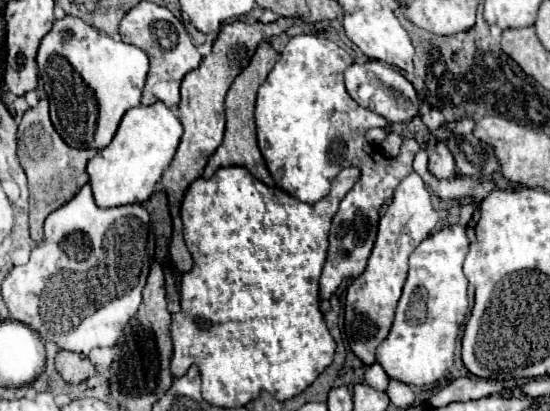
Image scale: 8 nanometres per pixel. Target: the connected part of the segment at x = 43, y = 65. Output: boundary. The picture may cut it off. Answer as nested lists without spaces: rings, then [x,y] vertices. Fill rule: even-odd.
[[[76,16],[56,20],[38,48],[38,72],[50,100],[50,118],[60,138],[74,148],[102,150],[110,144],[124,112],[140,106],[148,56],[144,50],[98,32]]]

